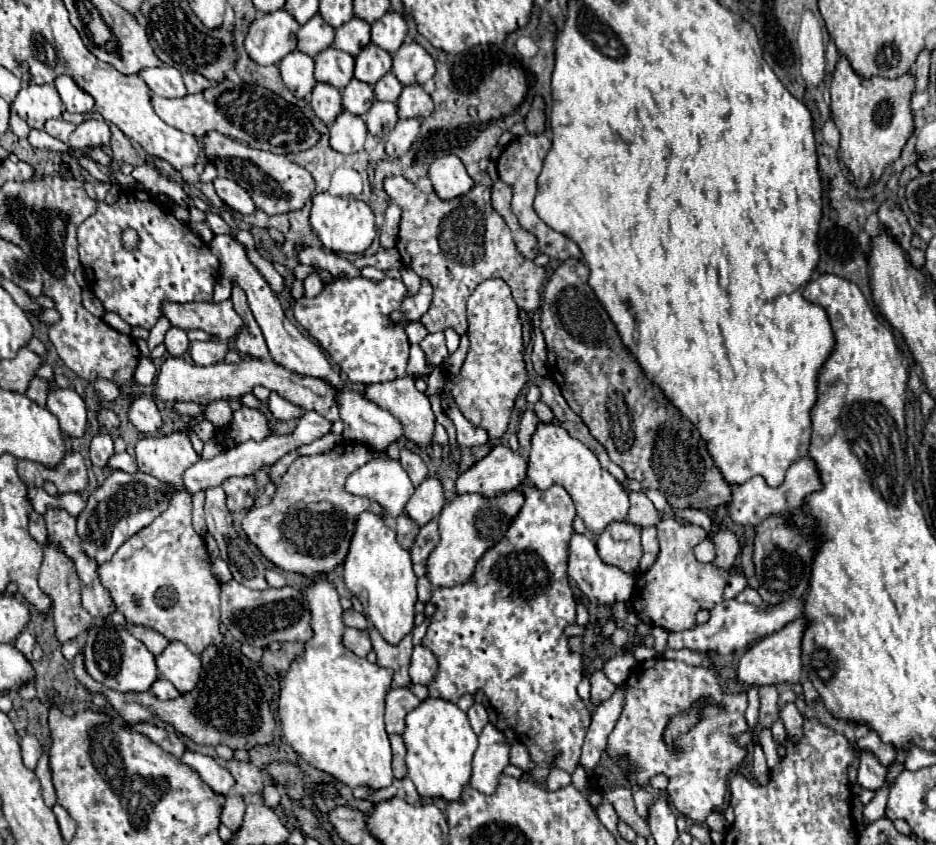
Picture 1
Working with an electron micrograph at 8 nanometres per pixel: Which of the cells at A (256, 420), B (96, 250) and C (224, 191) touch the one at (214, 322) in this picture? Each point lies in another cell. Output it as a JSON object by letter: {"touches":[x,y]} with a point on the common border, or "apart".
{"A":"apart","B":{"touches":[181,302]},"C":"apart"}

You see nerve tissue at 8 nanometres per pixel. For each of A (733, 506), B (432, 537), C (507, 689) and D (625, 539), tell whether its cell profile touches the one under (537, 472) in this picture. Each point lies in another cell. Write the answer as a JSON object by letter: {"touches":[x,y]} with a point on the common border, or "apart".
{"A":"apart","B":"apart","C":{"touches":[561,487]},"D":{"touches":[609,523]}}

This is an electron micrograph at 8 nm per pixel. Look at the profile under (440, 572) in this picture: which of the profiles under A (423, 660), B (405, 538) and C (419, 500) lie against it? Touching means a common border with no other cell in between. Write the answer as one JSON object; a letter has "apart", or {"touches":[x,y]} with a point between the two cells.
{"A":"apart","B":"apart","C":{"touches":[441,510]}}

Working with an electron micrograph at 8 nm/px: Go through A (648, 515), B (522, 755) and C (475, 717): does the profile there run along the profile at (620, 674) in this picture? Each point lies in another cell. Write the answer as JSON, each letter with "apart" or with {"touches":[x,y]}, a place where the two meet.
{"A":"apart","B":"apart","C":"apart"}

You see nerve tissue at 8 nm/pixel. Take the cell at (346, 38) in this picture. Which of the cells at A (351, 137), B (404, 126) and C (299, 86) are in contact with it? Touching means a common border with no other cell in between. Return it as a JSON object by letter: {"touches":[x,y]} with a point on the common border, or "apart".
{"A":"apart","B":"apart","C":"apart"}

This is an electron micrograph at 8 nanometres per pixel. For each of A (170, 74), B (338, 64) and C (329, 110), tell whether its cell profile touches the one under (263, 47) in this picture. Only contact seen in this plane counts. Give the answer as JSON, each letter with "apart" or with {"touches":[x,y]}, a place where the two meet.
{"A":"apart","B":"apart","C":"apart"}

